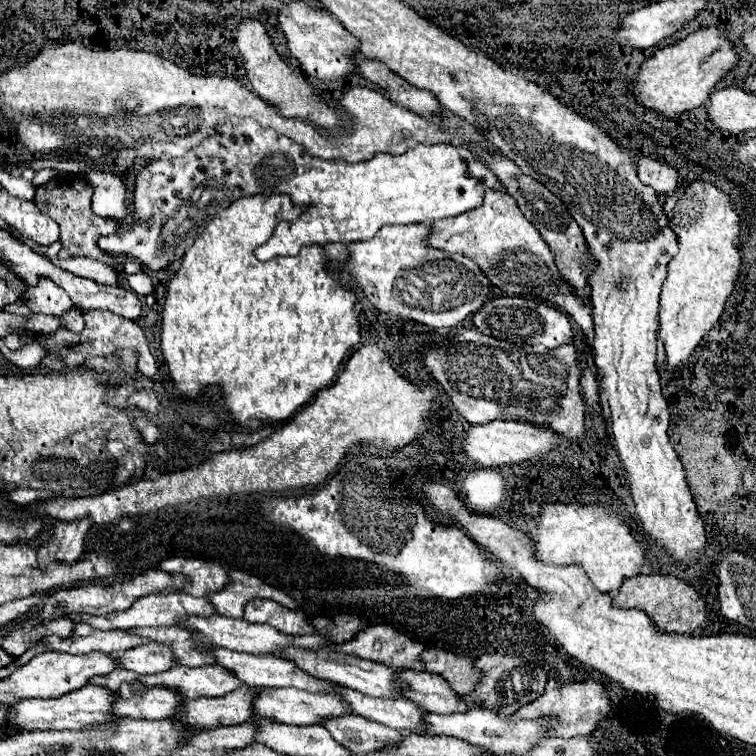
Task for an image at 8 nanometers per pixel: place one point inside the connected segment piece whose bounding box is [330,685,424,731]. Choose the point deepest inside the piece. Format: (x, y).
(396, 713)

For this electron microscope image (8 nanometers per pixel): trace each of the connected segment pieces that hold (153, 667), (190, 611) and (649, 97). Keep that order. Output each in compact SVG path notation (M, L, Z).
M152 643L132 647L116 659L122 669L134 671L138 675L160 673L160 671L172 667L172 653L168 653L168 649L160 649L160 645L152 645Z
M172 593L172 595L148 595L148 597L140 597L140 601L136 601L130 609L126 611L116 611L110 615L100 615L100 617L92 617L92 615L66 615L68 619L72 619L74 623L88 623L94 629L132 629L132 627L146 627L146 625L180 625L186 617L190 615L214 615L216 611L212 611L210 601L206 601L206 597L192 597L186 593Z
M722 27L700 29L674 45L654 51L654 55L640 65L640 73L632 79L632 97L640 99L644 109L674 119L700 107L710 97L718 79L734 69L738 61L740 57L734 53L734 47L726 39L726 31Z

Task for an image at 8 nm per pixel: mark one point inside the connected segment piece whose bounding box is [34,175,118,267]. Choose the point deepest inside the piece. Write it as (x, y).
(66, 198)

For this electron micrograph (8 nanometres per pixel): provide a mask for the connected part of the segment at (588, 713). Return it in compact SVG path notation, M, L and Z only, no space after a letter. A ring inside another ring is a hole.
M554 679L546 683L544 695L538 697L536 701L520 707L514 715L510 715L510 721L524 721L524 719L542 719L550 717L552 725L544 729L544 737L576 737L576 735L588 735L594 731L600 719L604 719L604 713L610 709L610 699L604 687L596 681L570 681L556 685Z

